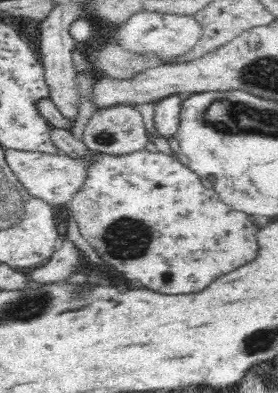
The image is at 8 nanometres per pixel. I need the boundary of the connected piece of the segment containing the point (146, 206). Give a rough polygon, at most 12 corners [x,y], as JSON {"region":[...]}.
{"region":[[106,154],[73,194],[112,272],[189,295],[250,264],[253,219],[175,156]]}

